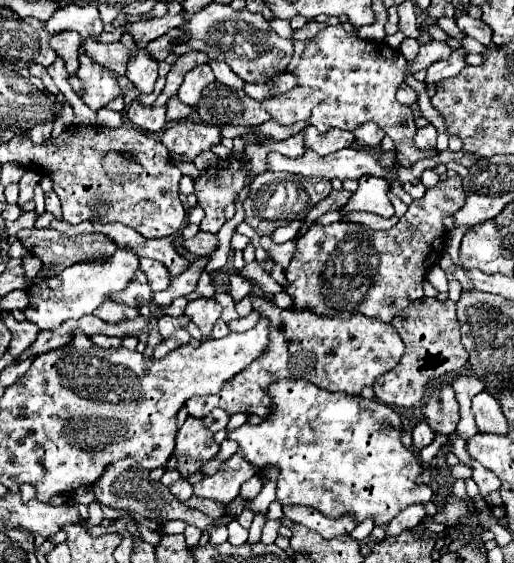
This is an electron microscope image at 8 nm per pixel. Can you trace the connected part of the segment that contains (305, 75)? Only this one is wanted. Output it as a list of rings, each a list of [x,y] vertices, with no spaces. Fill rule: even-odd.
[[[337,24],[327,26],[325,30],[321,30],[321,34],[315,36],[315,42],[305,48],[301,62],[293,70],[293,74],[297,76],[299,86],[317,86],[325,94],[323,102],[313,108],[309,124],[313,124],[317,130],[327,132],[329,128],[355,130],[359,124],[371,120],[379,124],[379,128],[383,128],[383,132],[395,142],[397,160],[403,162],[403,166],[411,166],[425,156],[435,156],[437,150],[417,150],[413,146],[413,132],[417,130],[415,118],[409,106],[403,106],[395,100],[395,90],[403,82],[403,76],[407,72],[415,74],[417,70],[423,70],[437,60],[449,58],[451,52],[453,50],[445,42],[429,40],[421,46],[413,64],[407,66],[405,58],[385,42],[365,42],[361,38],[355,38],[355,34],[347,34],[343,26]]]

